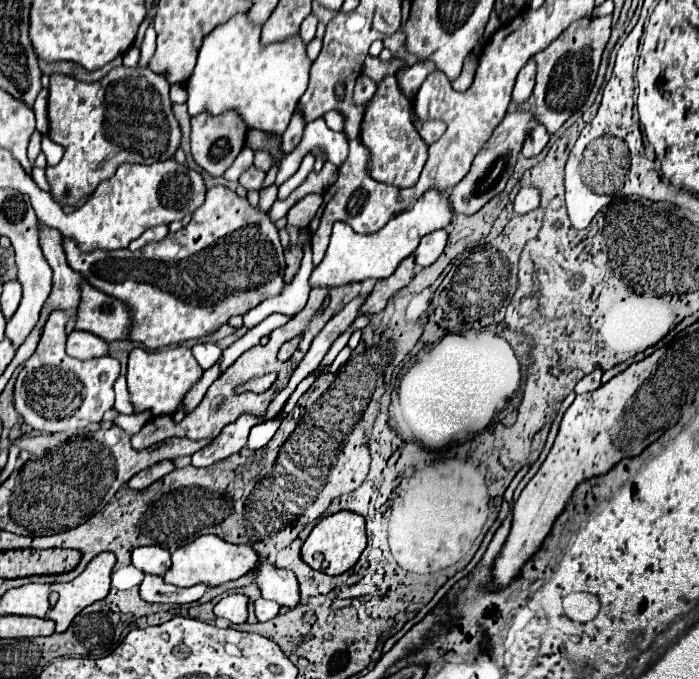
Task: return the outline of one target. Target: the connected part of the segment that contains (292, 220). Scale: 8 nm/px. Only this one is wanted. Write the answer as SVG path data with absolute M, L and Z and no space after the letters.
M318 193L306 195L304 199L300 199L300 201L288 211L288 215L286 215L286 217L288 217L288 225L294 225L294 227L298 227L298 229L308 227L310 221L314 219L316 211L320 209L320 205L322 205L322 195L318 195Z

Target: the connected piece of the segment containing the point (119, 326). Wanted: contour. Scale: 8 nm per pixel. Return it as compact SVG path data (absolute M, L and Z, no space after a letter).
M82 283L76 329L90 331L104 341L118 341L128 337L130 327L132 311L128 311L120 299L110 299L102 291L96 291L90 283Z

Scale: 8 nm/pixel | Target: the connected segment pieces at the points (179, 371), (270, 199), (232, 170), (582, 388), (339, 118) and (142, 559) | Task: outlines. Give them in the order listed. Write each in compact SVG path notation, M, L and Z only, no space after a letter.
M134 347L128 357L128 389L134 411L150 409L154 415L172 413L176 411L178 403L184 399L186 391L200 381L204 369L196 363L192 351L188 347L174 347L174 349L160 349L148 351L144 347Z
M276 185L264 187L264 189L260 191L260 209L262 209L264 213L268 213L268 209L272 207L272 203L276 201L276 191L278 191Z
M245 146L235 159L232 166L226 170L224 177L229 181L238 181L240 175L253 165L254 151Z
M594 367L592 373L584 375L578 385L576 385L576 393L586 393L586 391L594 391L596 387L600 387L600 379L602 379L602 369Z
M328 111L326 115L324 115L324 119L326 119L326 125L330 127L330 129L334 129L334 131L342 131L344 129L344 115L340 115L340 111Z
M160 545L138 547L132 553L132 565L150 575L164 575L170 567L170 553Z

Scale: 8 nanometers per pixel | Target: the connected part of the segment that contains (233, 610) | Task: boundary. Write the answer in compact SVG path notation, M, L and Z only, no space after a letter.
M232 593L232 595L226 595L222 597L216 607L214 607L214 613L216 617L224 617L228 619L230 623L244 623L246 617L248 617L248 597L242 595L242 593Z

